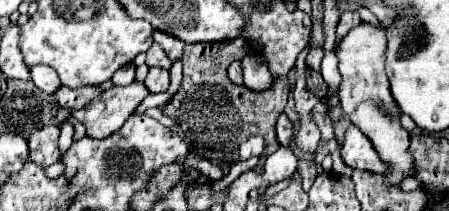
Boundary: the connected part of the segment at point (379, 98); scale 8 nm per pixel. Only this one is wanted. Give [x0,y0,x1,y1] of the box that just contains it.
[336,21,412,183]

